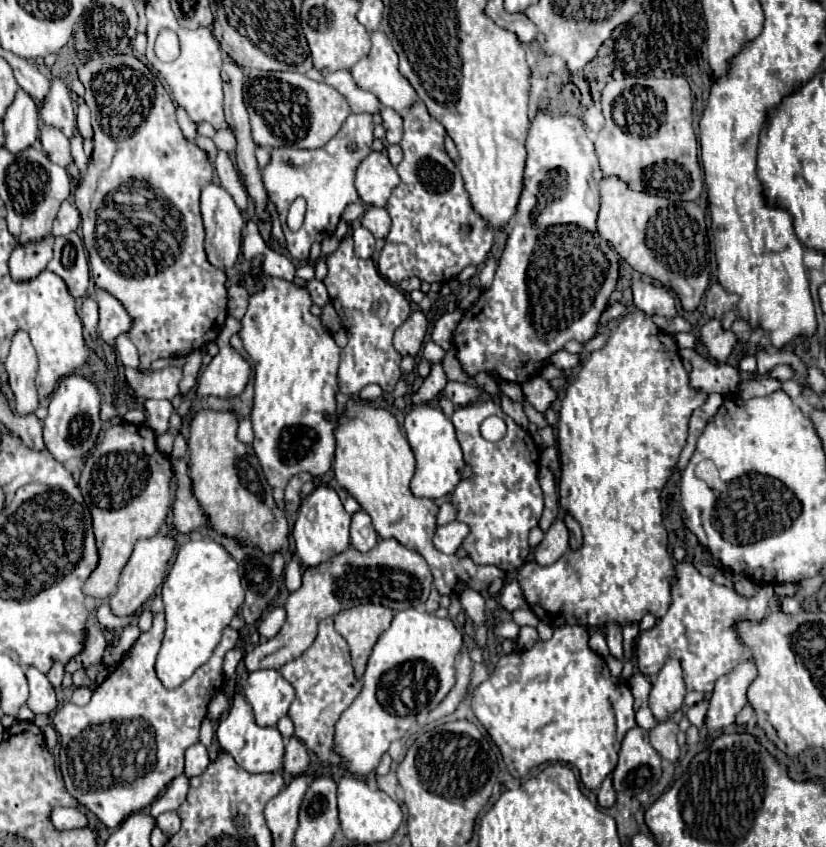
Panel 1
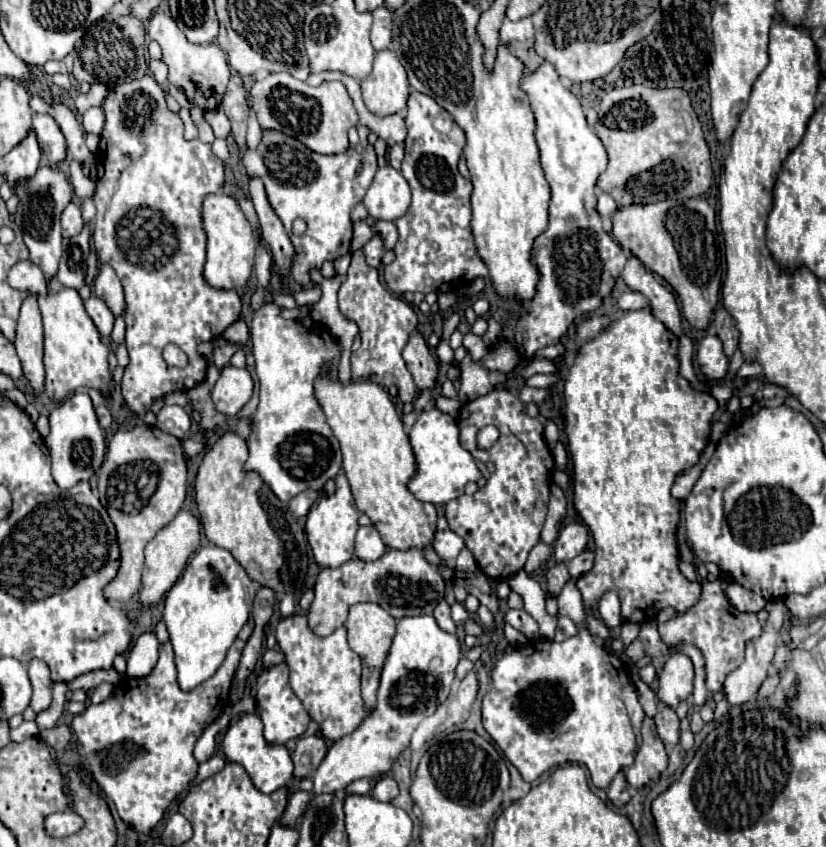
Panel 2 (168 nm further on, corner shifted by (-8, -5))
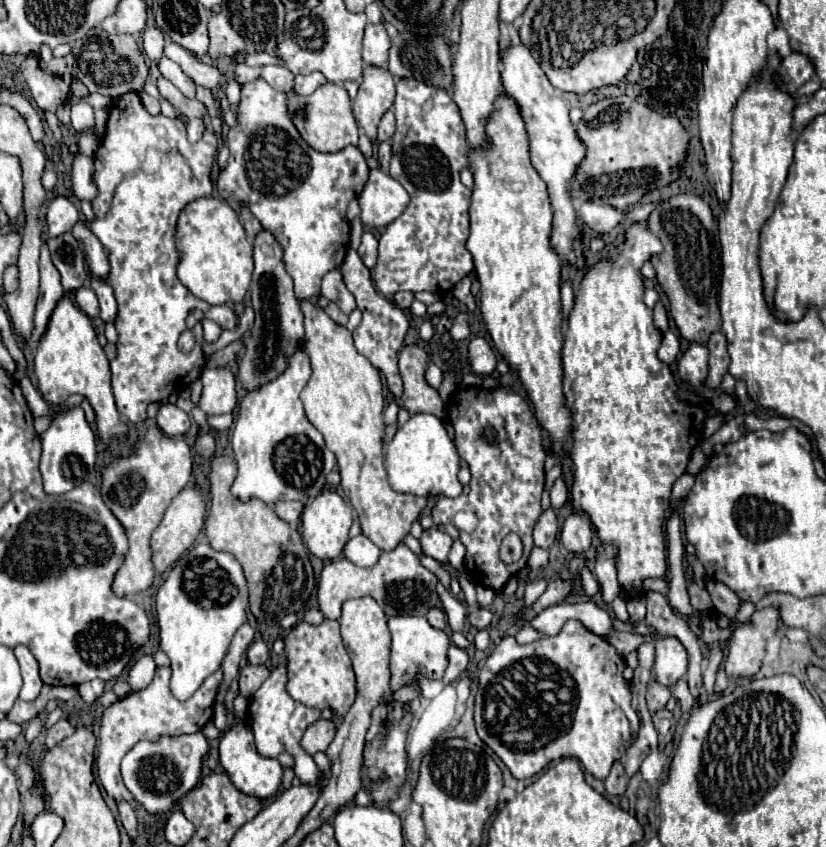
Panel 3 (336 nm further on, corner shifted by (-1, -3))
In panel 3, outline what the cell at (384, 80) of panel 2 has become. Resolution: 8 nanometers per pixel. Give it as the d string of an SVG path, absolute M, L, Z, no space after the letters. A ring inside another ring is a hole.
M366 66L358 96L352 102L352 112L356 124L372 142L376 142L376 128L382 114L392 108L394 94L394 76L386 68Z

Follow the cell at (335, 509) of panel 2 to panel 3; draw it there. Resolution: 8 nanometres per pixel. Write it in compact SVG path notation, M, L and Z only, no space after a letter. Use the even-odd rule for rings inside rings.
M322 490L320 496L310 500L302 510L302 538L308 550L320 560L334 560L342 554L344 544L348 542L348 532L354 520L352 506L336 492L336 490Z

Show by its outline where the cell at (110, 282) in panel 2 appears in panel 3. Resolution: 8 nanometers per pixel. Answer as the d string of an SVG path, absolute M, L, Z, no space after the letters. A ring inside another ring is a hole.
M82 220L76 222L70 232L80 242L90 272L94 276L98 276L98 278L106 278L108 276L108 270L110 270L108 258L106 258L106 250L100 244L100 240L96 240L96 234L88 228L88 222L82 222Z

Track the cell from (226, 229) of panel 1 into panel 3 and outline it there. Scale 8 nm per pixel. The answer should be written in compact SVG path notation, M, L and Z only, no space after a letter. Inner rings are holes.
M198 198L190 202L176 224L176 250L180 254L178 262L178 278L180 282L198 298L206 300L208 304L226 304L226 302L242 302L242 298L248 292L254 260L252 260L252 244L246 240L246 232L240 224L238 214L232 210L232 206L220 198Z

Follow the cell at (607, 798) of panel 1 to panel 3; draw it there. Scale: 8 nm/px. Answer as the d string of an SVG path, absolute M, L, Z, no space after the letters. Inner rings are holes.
M614 762L610 776L604 780L608 794L624 794L626 786L628 786L628 776L624 772L624 766L620 762Z

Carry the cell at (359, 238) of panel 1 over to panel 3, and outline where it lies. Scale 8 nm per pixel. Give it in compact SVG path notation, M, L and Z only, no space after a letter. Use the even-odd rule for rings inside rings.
M364 232L362 244L360 244L360 248L358 248L358 254L360 254L362 262L364 262L368 268L374 268L376 258L378 258L378 240L376 240L374 234Z

